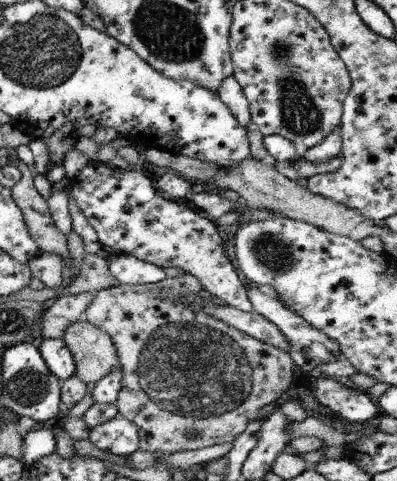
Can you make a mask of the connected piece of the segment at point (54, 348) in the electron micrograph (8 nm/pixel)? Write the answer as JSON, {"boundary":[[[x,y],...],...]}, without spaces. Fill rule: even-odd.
{"boundary":[[[43,339],[39,352],[49,371],[61,382],[75,375],[74,358],[62,339]]]}

